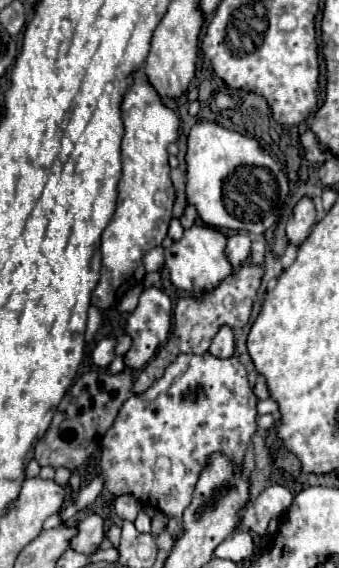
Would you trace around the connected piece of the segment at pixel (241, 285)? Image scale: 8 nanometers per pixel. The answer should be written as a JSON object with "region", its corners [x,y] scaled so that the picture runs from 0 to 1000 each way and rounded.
{"region":[[[729,461],[729,465],[705,468],[687,482],[676,482],[628,514],[611,514],[611,518],[593,518],[593,521],[540,521],[540,525],[528,525],[528,532],[516,539],[516,549],[510,549],[516,574],[510,574],[510,585],[504,585],[499,599],[493,599],[487,609],[469,613],[469,620],[451,627],[451,634],[434,637],[434,644],[410,655],[392,687],[404,694],[428,690],[463,665],[481,662],[481,651],[528,623],[540,623],[540,620],[552,620],[552,623],[605,623],[622,599],[628,599],[628,592],[646,585],[652,574],[681,574],[687,581],[717,577],[735,567],[740,539],[746,539],[746,528],[758,521],[770,486],[776,486],[776,472],[770,468],[740,468]]]}

